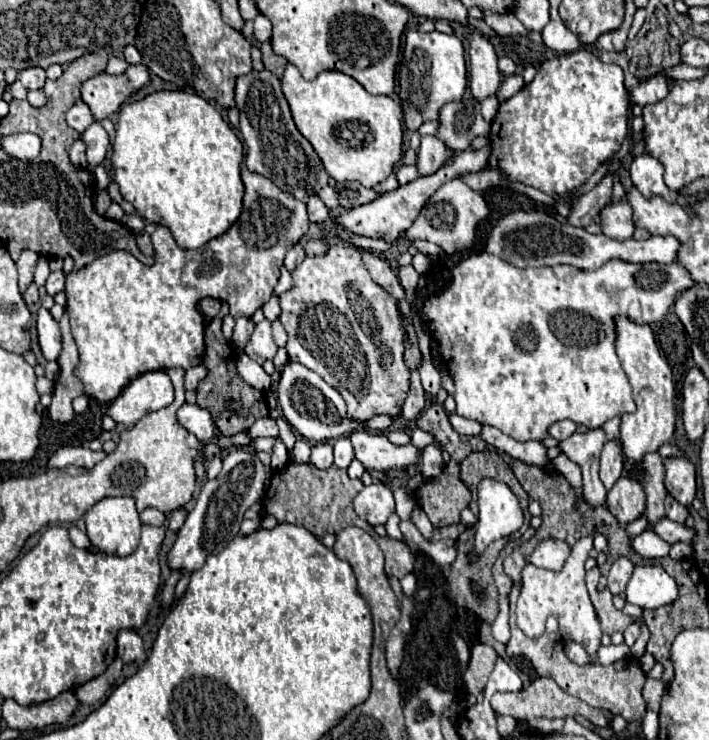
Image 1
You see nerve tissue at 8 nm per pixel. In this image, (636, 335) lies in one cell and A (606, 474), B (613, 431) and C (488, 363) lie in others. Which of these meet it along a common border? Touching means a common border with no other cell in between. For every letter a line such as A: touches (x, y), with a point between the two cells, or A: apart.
A: touches (621, 448)
B: touches (619, 428)
C: touches (619, 358)

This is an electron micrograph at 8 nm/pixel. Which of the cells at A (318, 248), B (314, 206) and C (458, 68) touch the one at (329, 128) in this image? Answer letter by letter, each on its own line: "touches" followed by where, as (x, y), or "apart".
A: apart
B: apart
C: touches (401, 107)

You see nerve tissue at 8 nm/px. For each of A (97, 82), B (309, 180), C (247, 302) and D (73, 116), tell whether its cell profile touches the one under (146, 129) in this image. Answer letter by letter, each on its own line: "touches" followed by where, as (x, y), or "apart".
A: touches (122, 105)
B: touches (244, 153)
C: touches (218, 235)
D: apart

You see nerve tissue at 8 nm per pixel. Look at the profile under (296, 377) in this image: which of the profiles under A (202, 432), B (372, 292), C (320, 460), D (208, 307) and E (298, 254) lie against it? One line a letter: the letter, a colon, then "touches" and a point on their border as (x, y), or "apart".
A: apart
B: touches (331, 387)
C: touches (322, 441)
D: apart
E: apart

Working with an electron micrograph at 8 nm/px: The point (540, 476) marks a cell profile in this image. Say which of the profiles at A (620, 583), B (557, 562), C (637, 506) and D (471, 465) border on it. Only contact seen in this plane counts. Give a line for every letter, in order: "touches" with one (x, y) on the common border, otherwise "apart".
A: touches (613, 563)
B: touches (542, 541)
C: touches (613, 515)
D: touches (517, 479)

